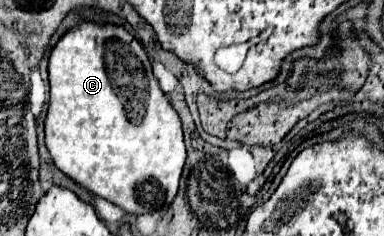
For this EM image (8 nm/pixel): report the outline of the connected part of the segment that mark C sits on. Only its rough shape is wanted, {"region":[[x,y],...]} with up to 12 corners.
{"region":[[123,26],[49,58],[55,166],[129,214],[179,188],[181,120]]}

